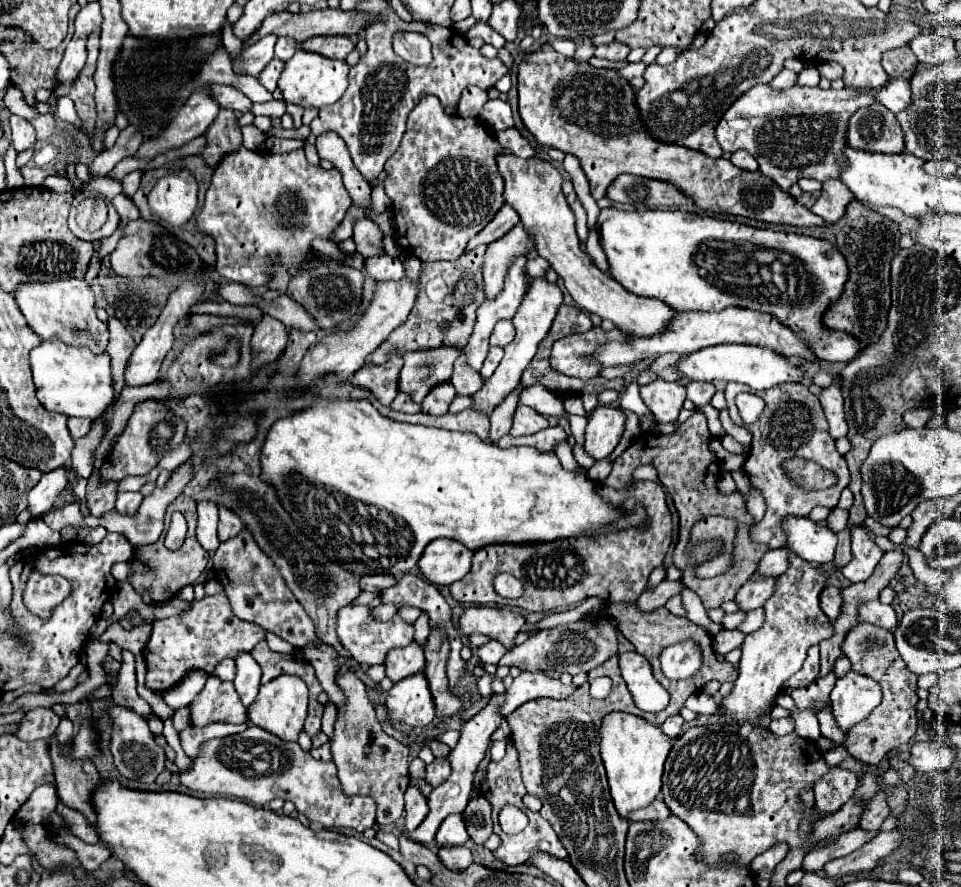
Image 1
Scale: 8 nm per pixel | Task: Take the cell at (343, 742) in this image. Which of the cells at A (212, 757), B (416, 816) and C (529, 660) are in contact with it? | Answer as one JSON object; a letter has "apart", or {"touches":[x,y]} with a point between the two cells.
{"A":{"touches":[354,795]},"B":{"touches":[404,800]},"C":"apart"}

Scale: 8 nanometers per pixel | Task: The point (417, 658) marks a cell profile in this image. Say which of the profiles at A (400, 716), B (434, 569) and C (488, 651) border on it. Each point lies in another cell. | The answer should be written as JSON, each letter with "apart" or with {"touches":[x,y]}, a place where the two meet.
{"A":{"touches":[408,676]},"B":"apart","C":"apart"}

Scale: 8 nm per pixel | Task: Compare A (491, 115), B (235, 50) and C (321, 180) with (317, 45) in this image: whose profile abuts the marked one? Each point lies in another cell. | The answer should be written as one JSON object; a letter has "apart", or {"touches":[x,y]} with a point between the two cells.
{"A":"apart","B":"apart","C":"apart"}

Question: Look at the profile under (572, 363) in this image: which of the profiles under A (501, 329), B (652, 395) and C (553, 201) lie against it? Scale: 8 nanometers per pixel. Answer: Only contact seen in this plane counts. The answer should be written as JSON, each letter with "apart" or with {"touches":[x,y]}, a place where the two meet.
{"A":"apart","B":"apart","C":{"touches":[621,331]}}

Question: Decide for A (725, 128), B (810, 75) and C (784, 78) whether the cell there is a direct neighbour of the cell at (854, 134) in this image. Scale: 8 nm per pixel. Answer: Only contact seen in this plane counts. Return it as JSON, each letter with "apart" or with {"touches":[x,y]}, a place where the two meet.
{"A":{"touches":[851,115]},"B":"apart","C":"apart"}

